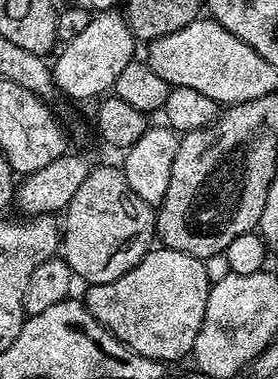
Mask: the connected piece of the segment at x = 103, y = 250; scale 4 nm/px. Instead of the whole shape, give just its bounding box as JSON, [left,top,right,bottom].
[61,166,156,285]

